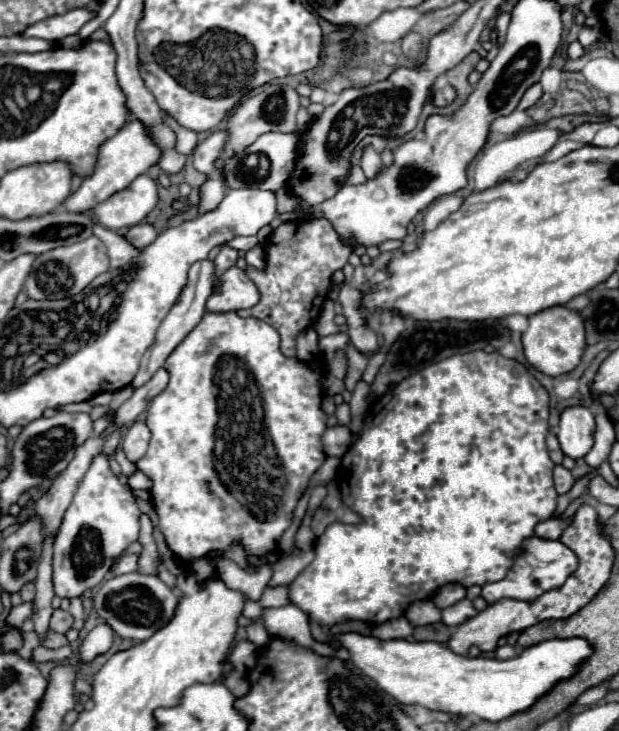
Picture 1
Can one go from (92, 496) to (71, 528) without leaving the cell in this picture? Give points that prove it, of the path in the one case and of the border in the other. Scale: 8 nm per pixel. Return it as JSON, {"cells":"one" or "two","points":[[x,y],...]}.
{"cells":"one","points":[[84,514]]}

